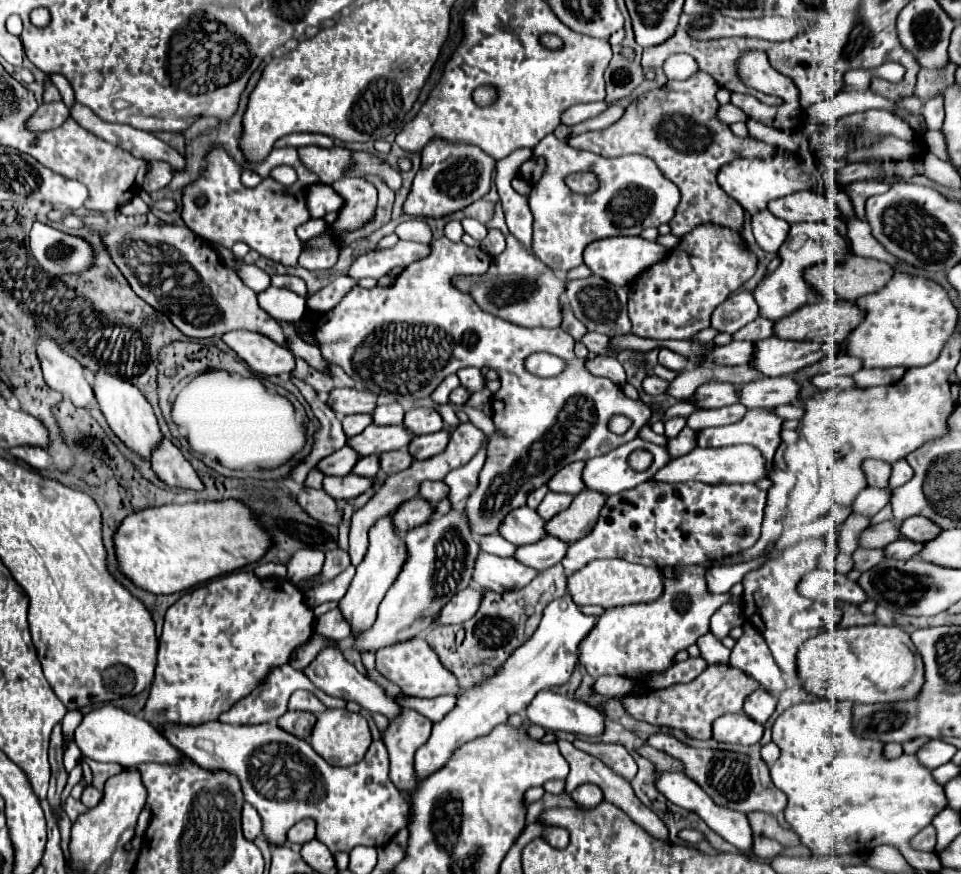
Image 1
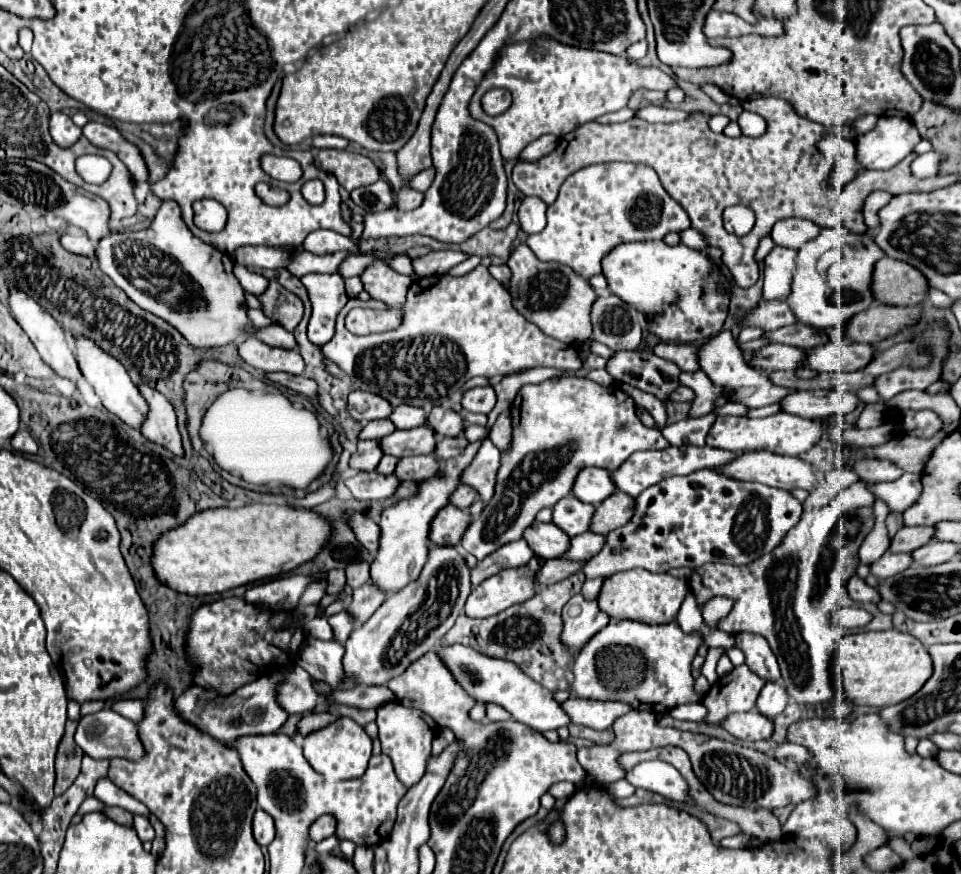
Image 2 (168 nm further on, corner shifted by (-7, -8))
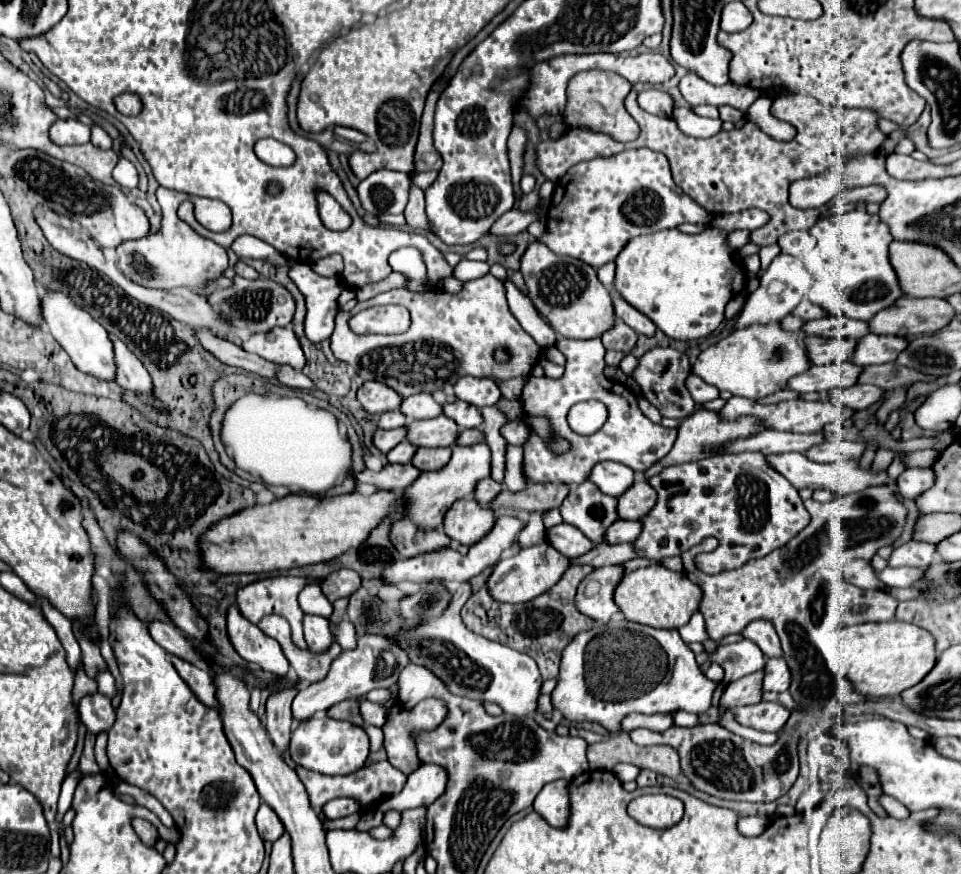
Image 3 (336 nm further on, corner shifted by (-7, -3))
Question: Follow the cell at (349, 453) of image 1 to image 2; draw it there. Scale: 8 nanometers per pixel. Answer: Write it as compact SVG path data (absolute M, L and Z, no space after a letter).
M360 440L356 452L350 456L350 468L372 472L382 458L382 450L378 448L378 440Z

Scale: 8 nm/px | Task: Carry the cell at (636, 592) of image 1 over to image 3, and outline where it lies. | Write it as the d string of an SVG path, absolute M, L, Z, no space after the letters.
M654 563L624 575L624 581L620 581L620 585L616 587L614 601L628 621L656 629L680 629L700 609L702 589L688 581L684 573L676 573Z

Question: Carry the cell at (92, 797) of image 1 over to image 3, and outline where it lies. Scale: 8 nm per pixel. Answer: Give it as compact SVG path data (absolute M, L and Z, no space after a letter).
M134 819L134 829L136 829L138 837L142 837L144 845L148 845L148 847L154 847L154 843L160 839L158 829L156 829L150 821L144 821L144 819Z

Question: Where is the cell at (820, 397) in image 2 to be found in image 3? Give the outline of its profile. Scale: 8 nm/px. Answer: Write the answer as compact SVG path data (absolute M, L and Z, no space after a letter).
M854 385L854 387L848 387L848 389L834 389L830 391L828 399L834 401L834 403L842 403L842 405L848 405L852 409L868 409L870 405L878 403L884 395L884 389L876 387L876 385Z

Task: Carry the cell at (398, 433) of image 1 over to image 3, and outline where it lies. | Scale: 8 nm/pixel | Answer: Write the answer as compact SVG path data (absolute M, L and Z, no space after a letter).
M438 415L436 419L410 421L406 429L408 439L416 447L450 447L458 439L458 425L446 415Z

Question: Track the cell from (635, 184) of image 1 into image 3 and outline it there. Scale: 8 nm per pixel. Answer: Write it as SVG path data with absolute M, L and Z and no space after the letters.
M632 149L568 169L552 193L548 225L540 241L558 255L576 257L598 269L614 261L626 243L638 235L672 229L682 223L708 225L710 219L712 215L706 209L674 185L668 159L662 153Z

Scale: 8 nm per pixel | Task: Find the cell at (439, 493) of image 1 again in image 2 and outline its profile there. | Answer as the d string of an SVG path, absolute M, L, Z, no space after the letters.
M458 486L452 494L450 494L450 504L460 508L460 510L468 510L470 504L474 502L476 492L470 486Z

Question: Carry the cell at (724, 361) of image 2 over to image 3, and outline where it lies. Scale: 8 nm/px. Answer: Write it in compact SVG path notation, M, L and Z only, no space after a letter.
M830 363L830 365L812 365L808 371L792 377L788 389L798 393L808 391L828 391L828 389L846 389L858 383L862 373L860 365L852 363Z

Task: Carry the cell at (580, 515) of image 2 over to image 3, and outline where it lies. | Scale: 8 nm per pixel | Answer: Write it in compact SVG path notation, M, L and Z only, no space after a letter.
M592 481L570 487L568 497L560 505L566 523L576 525L592 543L604 543L606 529L618 521L618 499L604 495Z

